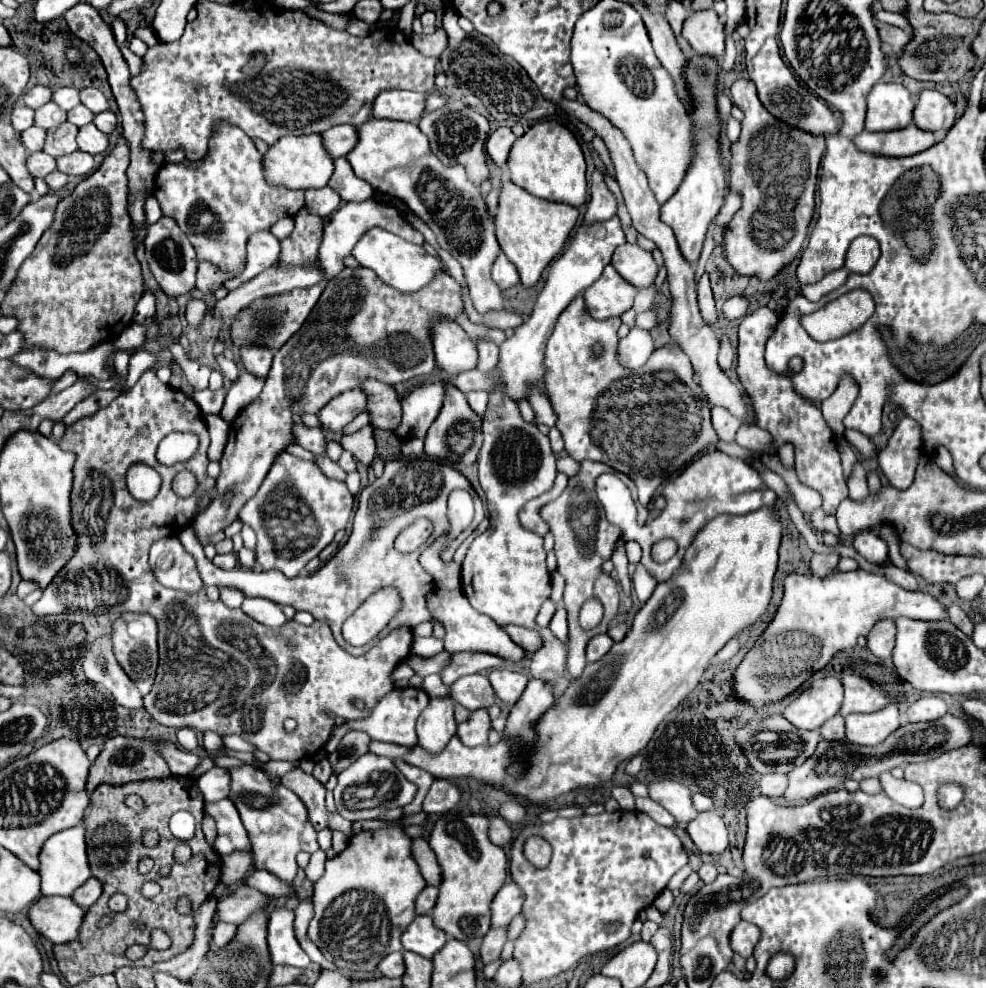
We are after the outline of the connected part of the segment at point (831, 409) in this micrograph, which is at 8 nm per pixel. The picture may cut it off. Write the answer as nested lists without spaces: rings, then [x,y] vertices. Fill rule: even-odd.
[[[843,378],[839,388],[827,398],[821,402],[821,410],[823,410],[823,416],[829,424],[829,428],[835,432],[835,436],[843,436],[845,426],[843,425],[843,419],[849,412],[851,404],[855,402],[857,398],[857,384],[851,380],[851,378]]]

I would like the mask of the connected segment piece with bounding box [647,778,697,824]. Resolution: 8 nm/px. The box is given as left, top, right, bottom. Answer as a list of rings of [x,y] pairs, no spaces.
[[[661,778],[661,780],[649,782],[647,788],[649,788],[649,798],[661,804],[665,810],[669,810],[679,824],[687,824],[697,816],[697,810],[691,804],[691,792],[687,790],[687,786],[671,778]]]

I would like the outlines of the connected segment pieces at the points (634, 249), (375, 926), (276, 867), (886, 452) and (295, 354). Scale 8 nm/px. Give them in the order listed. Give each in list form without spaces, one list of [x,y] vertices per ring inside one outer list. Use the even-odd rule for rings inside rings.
[[[629,242],[615,250],[611,264],[627,282],[635,284],[637,288],[653,286],[657,270],[659,270],[651,252]]]
[[[399,826],[353,834],[347,848],[327,860],[323,878],[313,884],[315,916],[309,938],[341,970],[373,972],[387,954],[401,950],[399,938],[415,918],[415,898],[427,886],[409,848],[411,838]]]
[[[247,764],[225,768],[231,778],[229,798],[235,802],[241,822],[251,838],[253,856],[255,856],[255,870],[267,870],[275,874],[279,880],[293,880],[297,874],[297,852],[317,852],[317,832],[313,830],[311,822],[307,820],[307,810],[303,802],[285,786],[273,784],[261,770],[255,770]]]
[[[903,418],[895,428],[889,444],[879,452],[879,468],[887,482],[899,490],[911,486],[915,466],[923,456],[921,426],[913,418]]]
[[[363,266],[343,268],[335,278],[327,280],[319,302],[301,330],[275,354],[261,394],[233,420],[221,458],[215,498],[191,524],[197,540],[207,546],[211,536],[237,520],[239,510],[257,494],[275,458],[279,458],[287,446],[295,444],[295,414],[317,414],[331,398],[361,388],[363,382],[371,378],[397,384],[413,376],[429,374],[435,368],[427,334],[429,320],[435,314],[455,318],[461,310],[461,286],[445,274],[437,274],[423,290],[407,294],[383,284],[373,270]]]

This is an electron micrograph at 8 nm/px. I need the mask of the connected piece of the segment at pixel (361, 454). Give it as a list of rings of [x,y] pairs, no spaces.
[[[367,424],[361,430],[357,430],[357,432],[349,434],[349,436],[343,436],[341,446],[343,446],[343,450],[351,452],[359,462],[371,464],[373,458],[375,458],[375,434],[373,434],[373,428]]]

